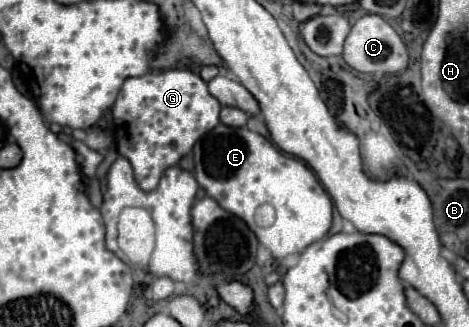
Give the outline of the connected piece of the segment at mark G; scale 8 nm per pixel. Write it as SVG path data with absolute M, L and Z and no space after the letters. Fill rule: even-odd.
M174 68L174 70L162 70L162 72L148 72L144 76L138 78L128 78L122 84L122 90L112 106L112 118L116 124L116 148L118 154L124 156L132 168L134 168L134 178L136 184L142 190L154 190L162 178L162 174L176 166L180 162L182 156L186 156L188 152L192 152L192 146L210 130L214 130L220 124L220 102L208 92L206 82L190 72L190 70L182 70L182 68Z

